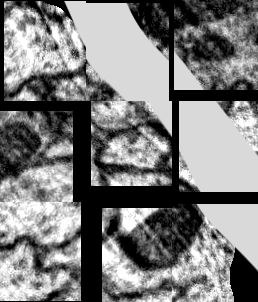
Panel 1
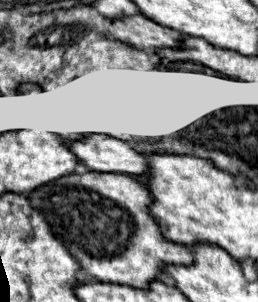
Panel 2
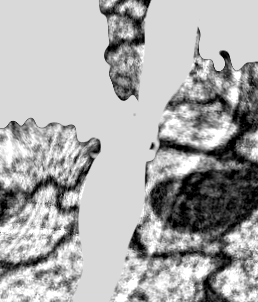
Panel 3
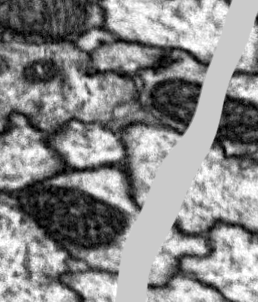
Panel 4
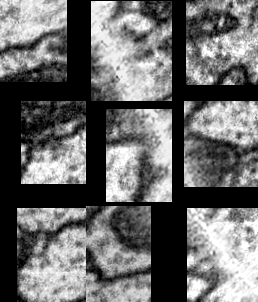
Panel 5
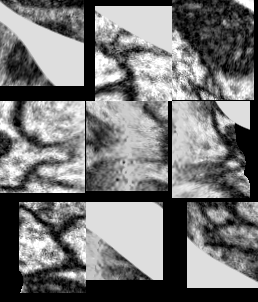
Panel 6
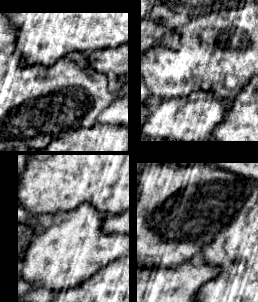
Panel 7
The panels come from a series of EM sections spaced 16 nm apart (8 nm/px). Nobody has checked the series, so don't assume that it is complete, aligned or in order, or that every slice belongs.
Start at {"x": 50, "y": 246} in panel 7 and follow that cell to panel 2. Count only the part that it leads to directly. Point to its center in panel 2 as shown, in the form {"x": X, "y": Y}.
{"x": 217, "y": 290}

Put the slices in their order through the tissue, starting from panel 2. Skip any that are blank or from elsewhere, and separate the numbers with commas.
2, 5, 3, 4, 6, 1, 7

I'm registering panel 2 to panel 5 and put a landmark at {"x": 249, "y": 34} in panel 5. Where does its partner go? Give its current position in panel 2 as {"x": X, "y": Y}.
{"x": 13, "y": 54}

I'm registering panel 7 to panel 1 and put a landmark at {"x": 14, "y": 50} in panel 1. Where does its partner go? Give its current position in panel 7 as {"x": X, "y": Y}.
{"x": 41, "y": 30}

